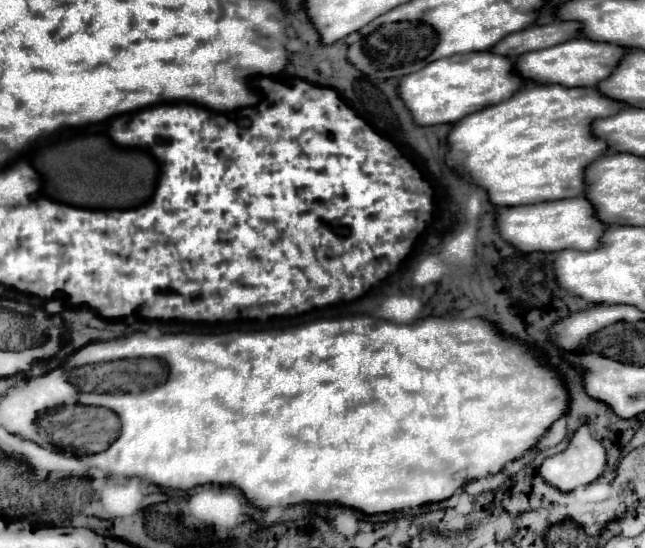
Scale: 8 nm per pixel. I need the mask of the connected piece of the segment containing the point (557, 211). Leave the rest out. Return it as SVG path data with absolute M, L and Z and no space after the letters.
M566 198L556 202L540 202L532 206L512 206L496 216L498 234L520 252L558 252L558 250L592 250L600 242L606 226L594 218L586 198Z

